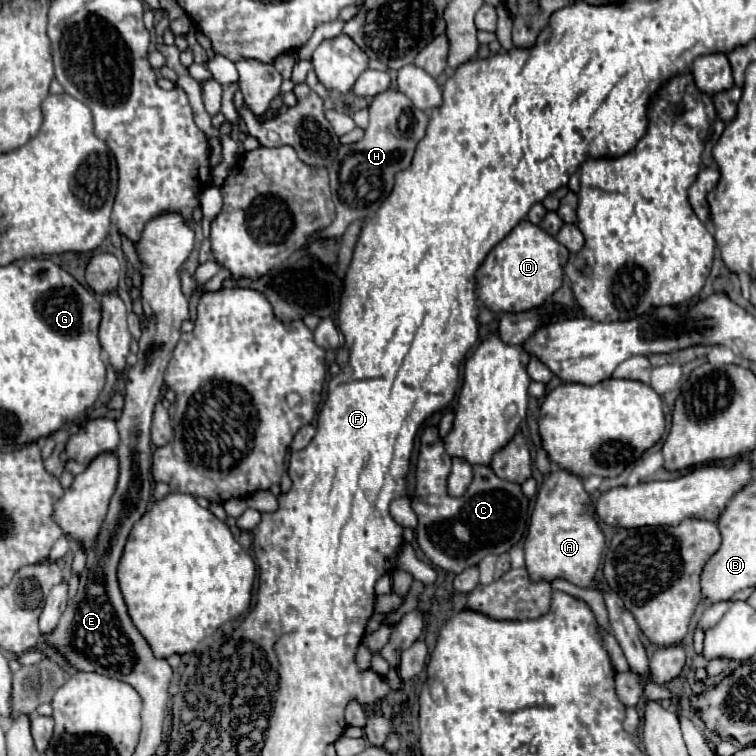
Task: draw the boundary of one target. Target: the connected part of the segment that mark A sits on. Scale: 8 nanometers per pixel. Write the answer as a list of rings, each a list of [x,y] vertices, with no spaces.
[[[556,470],[544,476],[524,540],[526,568],[530,576],[546,576],[548,582],[566,578],[580,588],[590,586],[606,544],[598,518],[588,510],[590,502],[592,498],[584,490],[580,476],[568,470]]]

